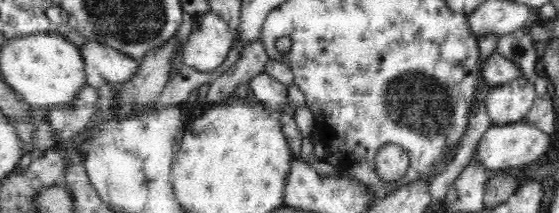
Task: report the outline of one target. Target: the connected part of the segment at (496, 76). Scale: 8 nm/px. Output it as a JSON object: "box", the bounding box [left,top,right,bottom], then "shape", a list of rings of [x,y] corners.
{"box":[479,51,521,90],"shape":[[[497,51],[489,53],[483,61],[480,61],[479,71],[482,83],[489,90],[494,89],[494,87],[501,87],[521,75],[517,66],[511,60],[503,58]]]}

